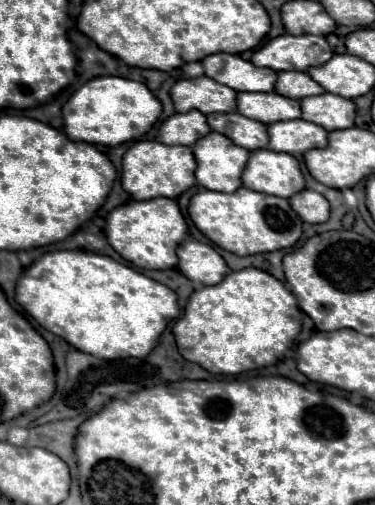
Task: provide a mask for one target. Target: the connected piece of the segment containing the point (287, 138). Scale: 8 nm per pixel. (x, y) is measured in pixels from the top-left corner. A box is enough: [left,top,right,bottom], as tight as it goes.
[267,119,327,153]

